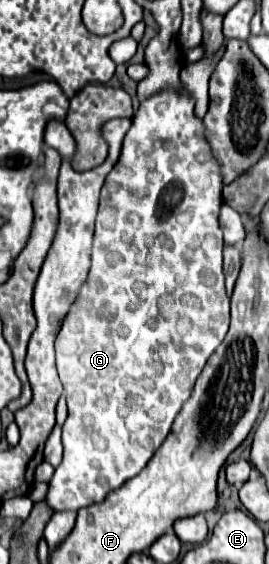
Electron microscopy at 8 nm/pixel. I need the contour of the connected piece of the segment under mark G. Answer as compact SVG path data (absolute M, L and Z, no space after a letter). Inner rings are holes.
M167 89L151 99L147 99L133 115L133 125L129 133L125 135L121 157L113 171L107 175L105 185L101 189L99 199L99 213L95 219L95 235L93 235L93 253L91 253L91 269L87 275L87 281L83 283L75 303L69 307L69 313L63 319L61 331L55 339L55 351L57 351L57 371L65 389L67 397L67 421L63 423L63 461L55 469L53 479L49 481L49 493L47 503L53 511L67 511L67 509L81 509L91 503L99 503L105 499L105 495L117 487L121 487L125 481L135 477L147 461L153 457L153 453L159 449L159 445L165 441L165 437L171 431L173 419L183 407L183 403L189 399L191 389L203 371L207 359L211 353L219 347L223 341L227 329L229 329L229 297L225 293L225 277L223 277L223 233L219 229L219 207L221 207L221 173L219 163L213 157L213 151L203 135L203 121L195 117L193 113L193 99L183 89L181 95Z

